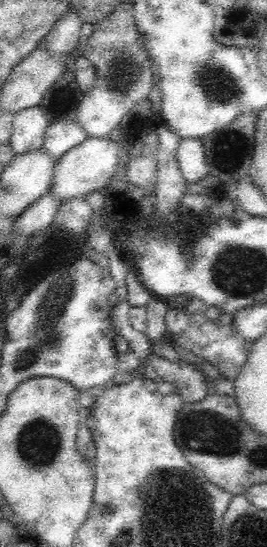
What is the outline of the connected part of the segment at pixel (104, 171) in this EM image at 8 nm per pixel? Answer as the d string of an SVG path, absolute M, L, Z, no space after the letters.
M87 137L56 160L50 181L50 194L61 204L72 199L82 199L94 191L102 191L102 187L115 177L117 155L117 143L109 137Z

